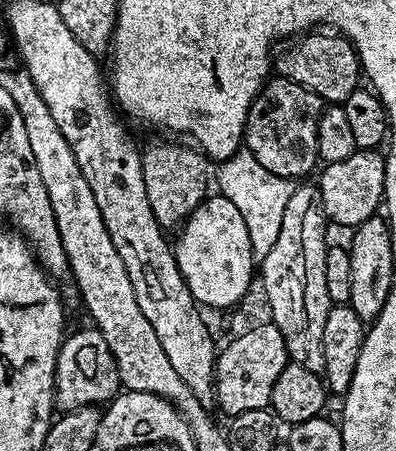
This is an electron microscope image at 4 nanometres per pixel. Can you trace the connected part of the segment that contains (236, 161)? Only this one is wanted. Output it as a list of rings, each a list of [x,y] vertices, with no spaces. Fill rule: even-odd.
[[[246,147],[237,149],[233,157],[219,162],[217,171],[214,173],[214,185],[218,188],[219,196],[230,199],[230,203],[234,203],[234,207],[238,207],[238,212],[242,214],[242,220],[246,223],[246,231],[250,235],[250,247],[253,254],[257,258],[262,259],[266,255],[270,255],[270,247],[274,247],[274,242],[278,239],[278,231],[282,231],[282,215],[286,215],[286,203],[290,203],[290,195],[292,194],[294,185],[289,178],[279,177],[270,171],[266,171],[266,167],[262,167],[262,163],[258,163],[258,159],[254,159],[254,155]]]

